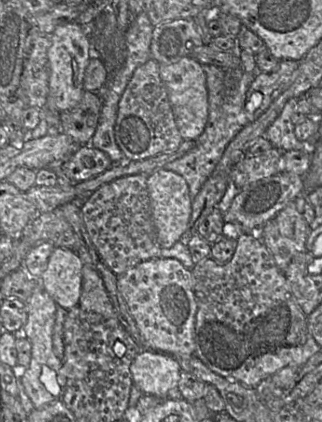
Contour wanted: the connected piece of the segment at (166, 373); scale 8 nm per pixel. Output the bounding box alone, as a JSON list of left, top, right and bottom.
[130,349,181,398]

